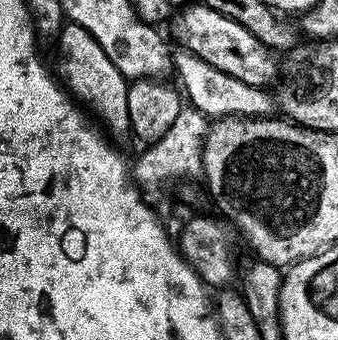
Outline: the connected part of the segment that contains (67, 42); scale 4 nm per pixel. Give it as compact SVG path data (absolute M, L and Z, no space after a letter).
M65 22L58 36L58 43L66 47L62 63L61 78L67 90L87 108L106 121L116 133L127 134L130 130L128 119L128 79L112 63L90 32L74 22Z

